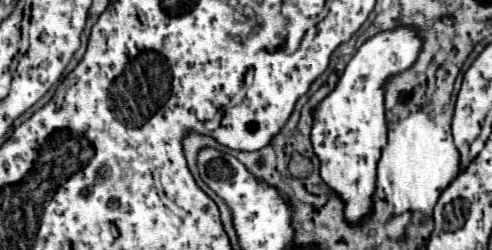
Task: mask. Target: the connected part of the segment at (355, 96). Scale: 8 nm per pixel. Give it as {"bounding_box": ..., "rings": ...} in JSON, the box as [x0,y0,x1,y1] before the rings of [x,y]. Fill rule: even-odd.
{"bounding_box":[310,25,423,225],"rings":[[[399,25],[373,35],[357,49],[335,89],[319,103],[315,111],[310,141],[315,155],[321,159],[321,177],[343,201],[343,215],[349,225],[361,225],[361,221],[373,213],[377,161],[381,157],[381,147],[387,143],[383,87],[381,81],[377,81],[377,75],[381,75],[377,73],[377,67],[387,65],[389,79],[413,67],[421,49],[423,43],[415,25]]]}

